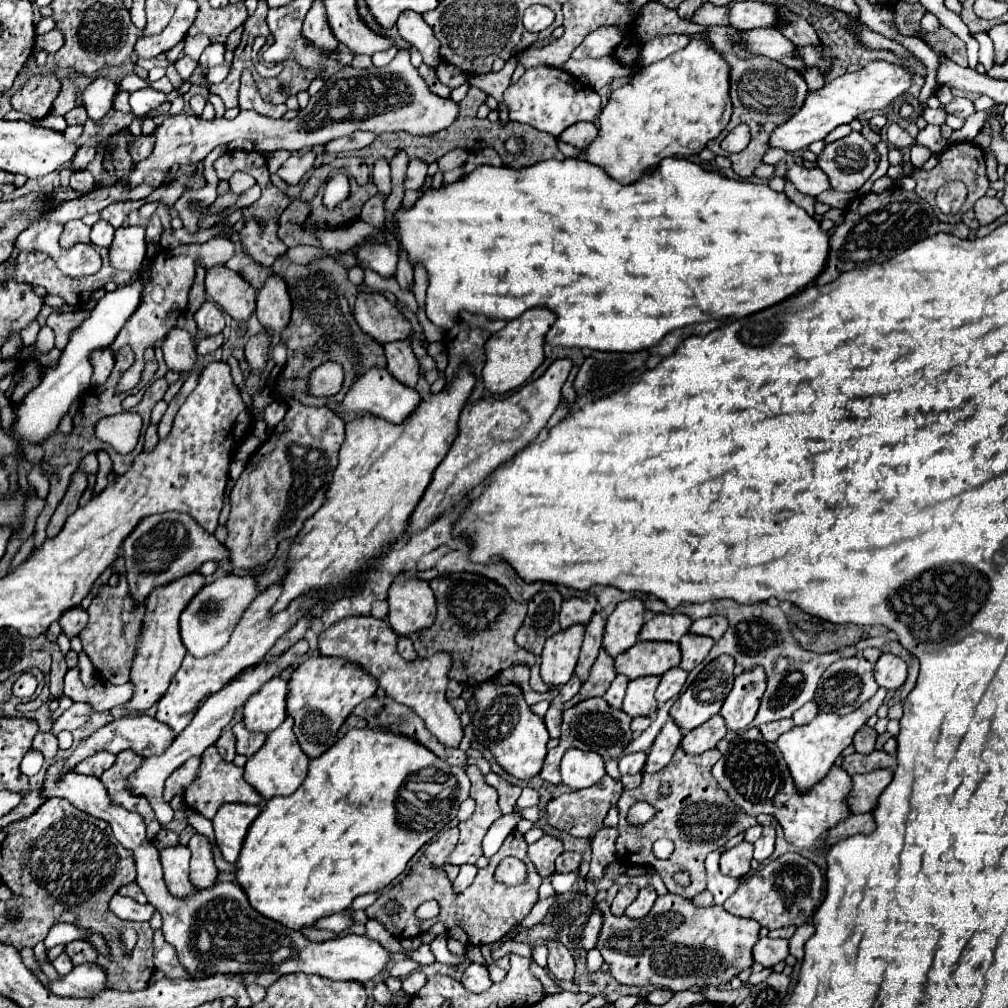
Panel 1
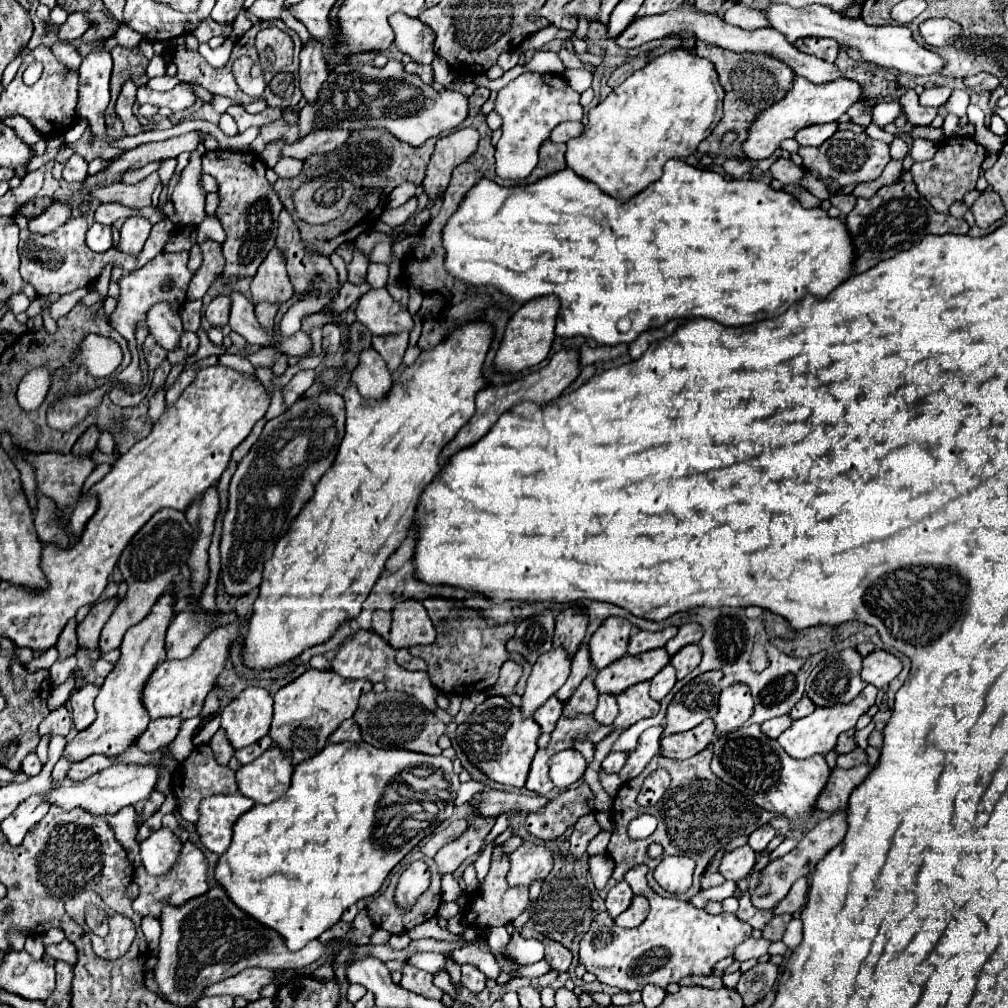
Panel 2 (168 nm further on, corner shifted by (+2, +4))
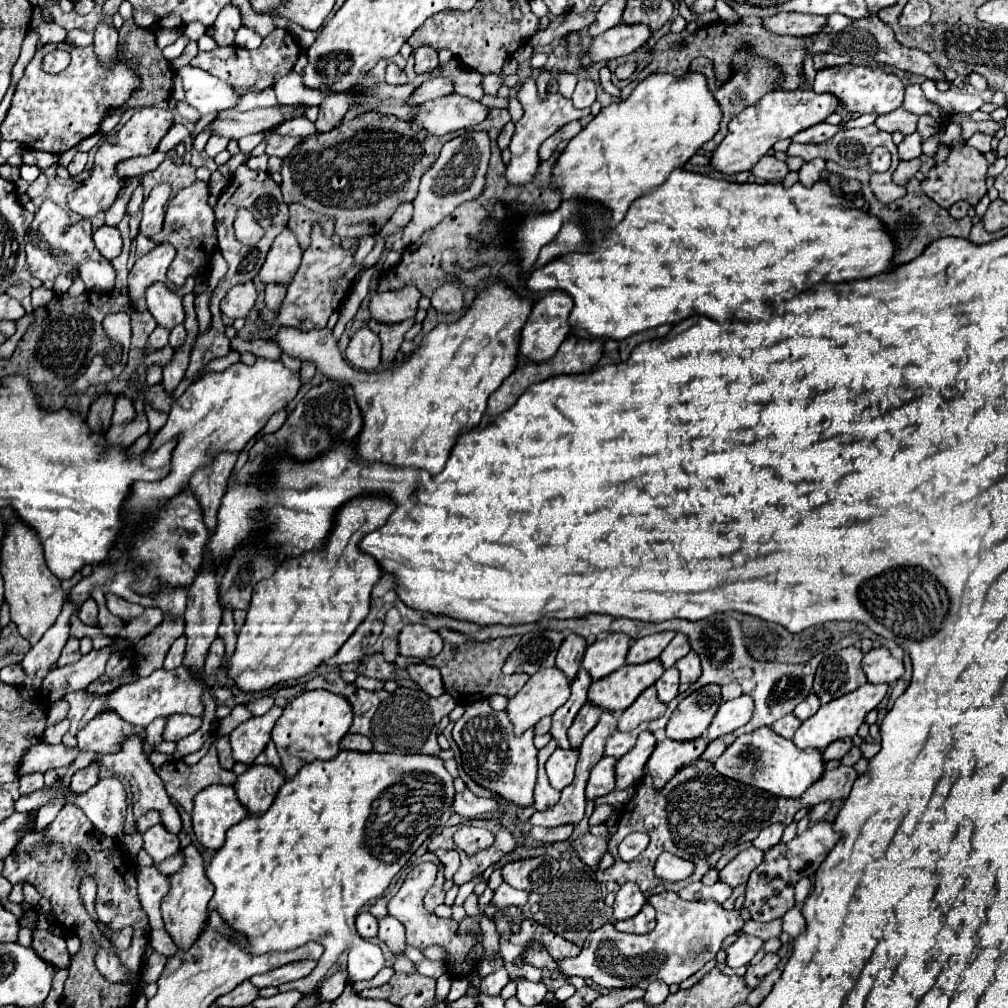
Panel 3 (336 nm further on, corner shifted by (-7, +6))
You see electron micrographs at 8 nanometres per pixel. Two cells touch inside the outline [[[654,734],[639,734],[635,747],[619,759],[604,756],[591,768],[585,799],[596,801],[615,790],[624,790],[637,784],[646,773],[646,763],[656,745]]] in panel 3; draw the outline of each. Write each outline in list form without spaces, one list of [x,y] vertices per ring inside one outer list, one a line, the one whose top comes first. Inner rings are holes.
[[[648,731],[639,734],[635,747],[615,763],[615,790],[624,790],[637,784],[646,773],[646,763],[656,745],[654,734]]]
[[[604,756],[591,768],[585,790],[587,801],[596,801],[615,791],[615,763],[617,759]]]

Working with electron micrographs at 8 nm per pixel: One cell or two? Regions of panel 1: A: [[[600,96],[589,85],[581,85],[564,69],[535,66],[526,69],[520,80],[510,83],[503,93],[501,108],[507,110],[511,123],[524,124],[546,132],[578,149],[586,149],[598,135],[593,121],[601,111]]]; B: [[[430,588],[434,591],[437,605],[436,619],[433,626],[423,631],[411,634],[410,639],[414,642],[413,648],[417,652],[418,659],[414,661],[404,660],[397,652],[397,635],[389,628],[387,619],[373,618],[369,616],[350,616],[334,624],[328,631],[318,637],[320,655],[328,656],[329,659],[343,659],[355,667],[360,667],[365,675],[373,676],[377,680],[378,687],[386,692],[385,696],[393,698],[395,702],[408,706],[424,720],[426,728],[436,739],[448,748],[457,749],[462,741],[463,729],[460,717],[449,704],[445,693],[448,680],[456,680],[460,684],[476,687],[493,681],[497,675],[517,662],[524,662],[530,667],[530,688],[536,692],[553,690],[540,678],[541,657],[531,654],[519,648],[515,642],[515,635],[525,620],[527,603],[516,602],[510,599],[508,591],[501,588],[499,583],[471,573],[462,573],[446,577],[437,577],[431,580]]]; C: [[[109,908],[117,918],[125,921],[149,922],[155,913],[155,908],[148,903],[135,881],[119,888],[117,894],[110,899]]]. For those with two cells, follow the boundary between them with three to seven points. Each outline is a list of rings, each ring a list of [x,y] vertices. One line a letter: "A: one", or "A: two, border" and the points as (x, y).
A: two, border (592, 122), (573, 123), (558, 138)
B: two, border (418, 657), (425, 658), (438, 651), (446, 652), (451, 657), (447, 676), (449, 678)
C: two, border (117, 894), (120, 893), (139, 902), (147, 903)

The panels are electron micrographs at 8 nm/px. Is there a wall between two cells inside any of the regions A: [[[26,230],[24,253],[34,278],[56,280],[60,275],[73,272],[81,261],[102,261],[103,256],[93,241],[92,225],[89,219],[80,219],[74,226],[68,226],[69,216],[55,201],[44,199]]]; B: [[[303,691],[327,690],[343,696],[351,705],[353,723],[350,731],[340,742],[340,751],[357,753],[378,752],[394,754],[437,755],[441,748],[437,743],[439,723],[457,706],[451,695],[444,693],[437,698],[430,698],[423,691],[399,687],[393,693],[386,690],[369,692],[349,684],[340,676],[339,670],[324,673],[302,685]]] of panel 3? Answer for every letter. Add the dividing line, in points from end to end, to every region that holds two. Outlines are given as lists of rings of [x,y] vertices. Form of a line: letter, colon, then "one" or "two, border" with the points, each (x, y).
A: one
B: two, border (349, 732), (364, 735), (370, 741), (374, 750)

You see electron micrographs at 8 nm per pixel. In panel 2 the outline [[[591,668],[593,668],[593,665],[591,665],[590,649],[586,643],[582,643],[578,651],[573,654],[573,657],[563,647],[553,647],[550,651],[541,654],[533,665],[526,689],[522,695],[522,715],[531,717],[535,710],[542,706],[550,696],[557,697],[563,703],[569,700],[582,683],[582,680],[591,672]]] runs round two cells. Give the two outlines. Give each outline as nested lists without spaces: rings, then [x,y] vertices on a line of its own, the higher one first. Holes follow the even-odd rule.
[[[582,643],[578,651],[573,654],[571,672],[568,675],[566,683],[561,686],[560,690],[554,696],[563,703],[569,700],[574,695],[574,691],[582,683],[582,680],[591,672],[591,668],[593,668],[593,665],[591,665],[590,649],[586,643]]]
[[[553,647],[536,659],[522,695],[521,710],[524,717],[531,717],[566,683],[571,672],[571,662],[572,657],[563,647]]]

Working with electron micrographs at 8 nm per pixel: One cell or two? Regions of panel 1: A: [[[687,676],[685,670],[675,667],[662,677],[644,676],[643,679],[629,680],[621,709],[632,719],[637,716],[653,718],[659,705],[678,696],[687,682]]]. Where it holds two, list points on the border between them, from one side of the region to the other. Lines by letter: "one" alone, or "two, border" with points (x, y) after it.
A: two, border (661, 677), (654, 690), (655, 700), (658, 705)

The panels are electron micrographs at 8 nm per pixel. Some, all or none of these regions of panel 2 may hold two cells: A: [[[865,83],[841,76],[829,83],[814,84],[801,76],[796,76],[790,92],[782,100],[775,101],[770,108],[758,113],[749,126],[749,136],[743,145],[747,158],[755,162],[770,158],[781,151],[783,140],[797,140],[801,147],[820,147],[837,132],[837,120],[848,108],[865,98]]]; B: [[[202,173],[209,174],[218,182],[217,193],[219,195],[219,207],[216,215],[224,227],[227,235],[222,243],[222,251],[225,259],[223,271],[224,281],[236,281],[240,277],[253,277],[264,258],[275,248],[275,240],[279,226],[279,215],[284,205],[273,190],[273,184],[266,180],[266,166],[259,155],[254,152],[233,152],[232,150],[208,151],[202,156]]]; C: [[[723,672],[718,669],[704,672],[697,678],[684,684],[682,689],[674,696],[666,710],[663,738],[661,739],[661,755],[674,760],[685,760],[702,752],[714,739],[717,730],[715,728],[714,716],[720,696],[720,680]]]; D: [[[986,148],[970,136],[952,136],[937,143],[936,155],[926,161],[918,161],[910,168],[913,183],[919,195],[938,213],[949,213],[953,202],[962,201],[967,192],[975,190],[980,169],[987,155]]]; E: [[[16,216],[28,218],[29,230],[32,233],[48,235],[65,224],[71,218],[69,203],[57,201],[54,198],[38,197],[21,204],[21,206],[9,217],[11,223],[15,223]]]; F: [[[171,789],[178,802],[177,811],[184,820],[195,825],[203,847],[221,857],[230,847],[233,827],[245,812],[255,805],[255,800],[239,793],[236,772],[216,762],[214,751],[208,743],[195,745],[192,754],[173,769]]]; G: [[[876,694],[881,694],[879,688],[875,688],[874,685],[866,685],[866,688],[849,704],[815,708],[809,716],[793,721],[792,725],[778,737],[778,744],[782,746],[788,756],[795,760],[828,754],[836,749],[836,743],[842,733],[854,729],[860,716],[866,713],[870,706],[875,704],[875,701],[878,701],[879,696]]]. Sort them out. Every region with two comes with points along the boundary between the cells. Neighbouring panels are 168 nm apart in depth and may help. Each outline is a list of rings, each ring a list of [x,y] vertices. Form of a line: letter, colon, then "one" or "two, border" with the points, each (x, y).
A: two, border (835, 122), (806, 125), (795, 134), (795, 137)
B: one
C: two, border (712, 719), (708, 717), (697, 726), (688, 730), (663, 736)
D: one
E: two, border (57, 201), (54, 201), (41, 213), (28, 220)
F: two, border (238, 793), (216, 793), (206, 797), (200, 803), (199, 815), (194, 824)
G: one

